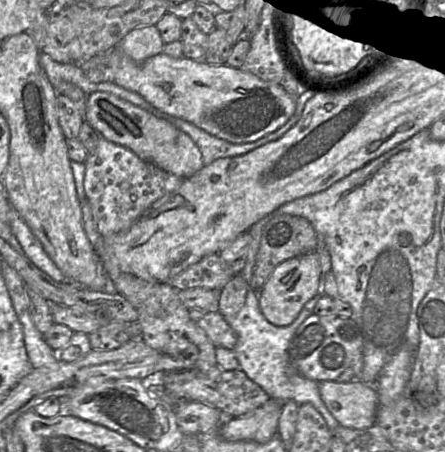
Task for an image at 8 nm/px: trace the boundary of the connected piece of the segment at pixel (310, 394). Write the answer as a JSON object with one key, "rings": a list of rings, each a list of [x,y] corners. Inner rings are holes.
{"rings":[[[249,288],[245,304],[241,310],[233,316],[224,318],[237,334],[237,343],[233,350],[240,369],[260,386],[270,398],[280,401],[293,400],[298,404],[311,404],[323,416],[330,431],[335,431],[339,423],[321,399],[318,382],[305,378],[291,366],[288,351],[296,329],[307,317],[313,314],[314,306],[323,294],[323,292],[319,292],[310,299],[290,325],[275,326],[261,312],[258,299],[259,291]]]}

